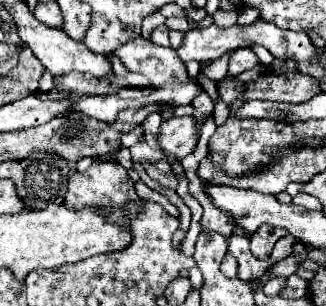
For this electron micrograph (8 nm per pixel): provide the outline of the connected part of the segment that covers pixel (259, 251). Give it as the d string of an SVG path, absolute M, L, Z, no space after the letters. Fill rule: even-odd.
M260 226L252 238L250 238L250 244L252 244L252 254L260 260L266 260L270 257L274 244L284 238L288 234L288 230L284 228L274 228L274 226Z

